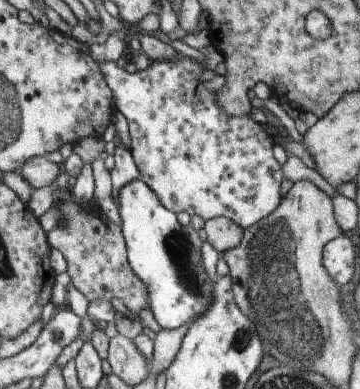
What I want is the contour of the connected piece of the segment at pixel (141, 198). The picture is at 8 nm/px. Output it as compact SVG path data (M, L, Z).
M135 179L119 190L119 212L121 228L127 246L129 264L133 272L147 286L147 304L155 316L155 320L163 329L175 329L189 320L199 318L203 312L207 312L211 300L213 300L213 285L209 280L209 274L205 271L201 246L203 240L199 238L198 230L191 225L182 226L177 220L177 215L171 209L165 208L159 202L158 196L143 182Z

